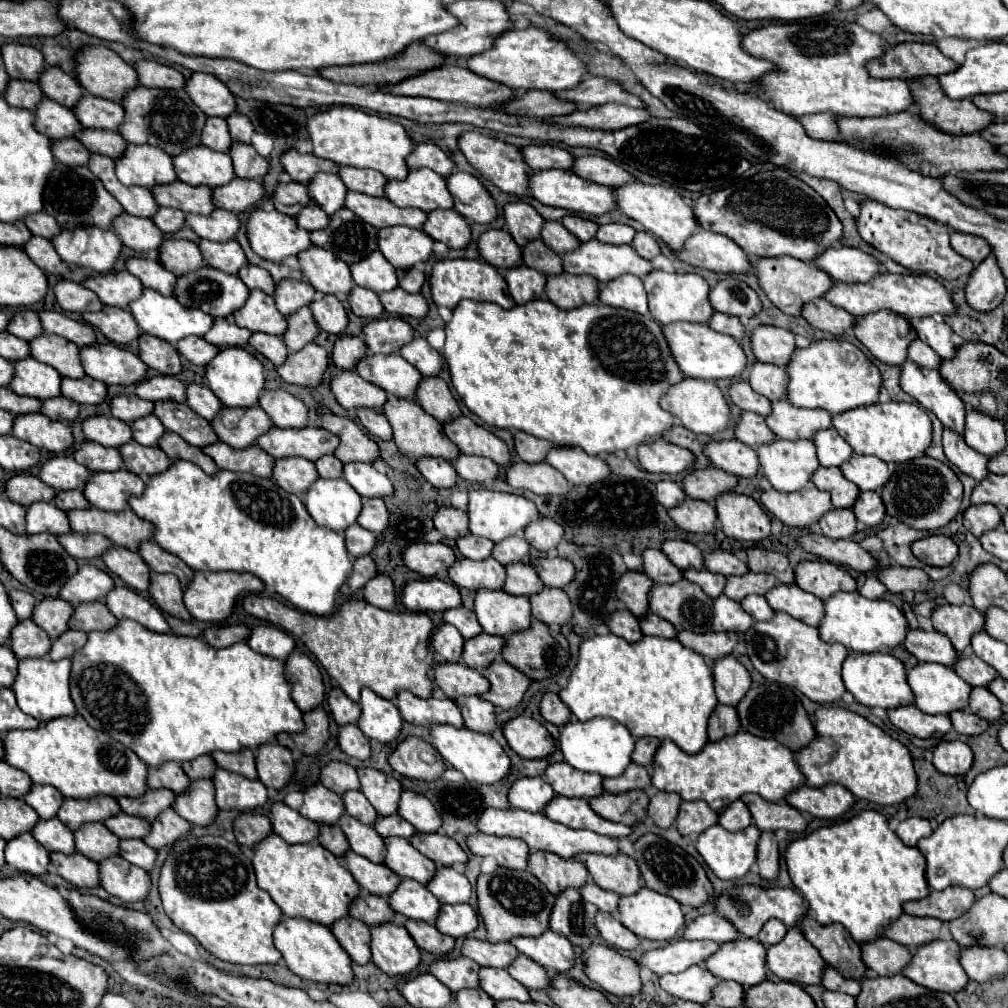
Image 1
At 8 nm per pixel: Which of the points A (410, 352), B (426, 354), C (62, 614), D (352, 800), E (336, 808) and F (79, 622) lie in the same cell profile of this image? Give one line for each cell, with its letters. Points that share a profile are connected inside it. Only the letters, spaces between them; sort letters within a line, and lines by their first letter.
A B
C
D
E
F

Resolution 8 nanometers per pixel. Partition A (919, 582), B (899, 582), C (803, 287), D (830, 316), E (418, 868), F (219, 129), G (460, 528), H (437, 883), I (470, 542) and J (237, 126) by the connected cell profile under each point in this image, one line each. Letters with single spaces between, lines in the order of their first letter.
A B
C
D
E
F
G
H
I
J

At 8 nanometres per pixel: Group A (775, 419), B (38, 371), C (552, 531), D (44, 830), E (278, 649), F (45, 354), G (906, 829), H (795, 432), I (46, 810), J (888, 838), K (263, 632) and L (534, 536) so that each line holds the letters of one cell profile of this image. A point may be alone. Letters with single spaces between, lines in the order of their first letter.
A H
B
C L
D
E K
F
G
I
J

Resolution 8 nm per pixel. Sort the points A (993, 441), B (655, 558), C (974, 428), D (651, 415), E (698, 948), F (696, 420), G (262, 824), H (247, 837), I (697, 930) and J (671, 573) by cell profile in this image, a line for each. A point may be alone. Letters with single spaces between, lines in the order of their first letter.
A C
B J
D
E
F
G H
I

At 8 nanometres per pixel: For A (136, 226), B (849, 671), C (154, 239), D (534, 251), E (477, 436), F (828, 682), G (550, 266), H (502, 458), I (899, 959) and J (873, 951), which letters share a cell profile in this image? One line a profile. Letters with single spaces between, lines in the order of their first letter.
A C
B
D G
E H
F
I J

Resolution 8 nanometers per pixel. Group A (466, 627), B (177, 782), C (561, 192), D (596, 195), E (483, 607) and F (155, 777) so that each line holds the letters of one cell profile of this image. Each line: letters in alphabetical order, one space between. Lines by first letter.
A
B F
C D
E

